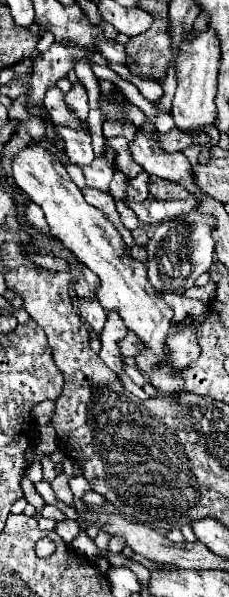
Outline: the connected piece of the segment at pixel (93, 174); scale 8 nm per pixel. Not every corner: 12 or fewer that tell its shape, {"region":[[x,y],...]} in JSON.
{"region":[[115,151],[81,167],[89,187],[109,189],[115,171]]}

